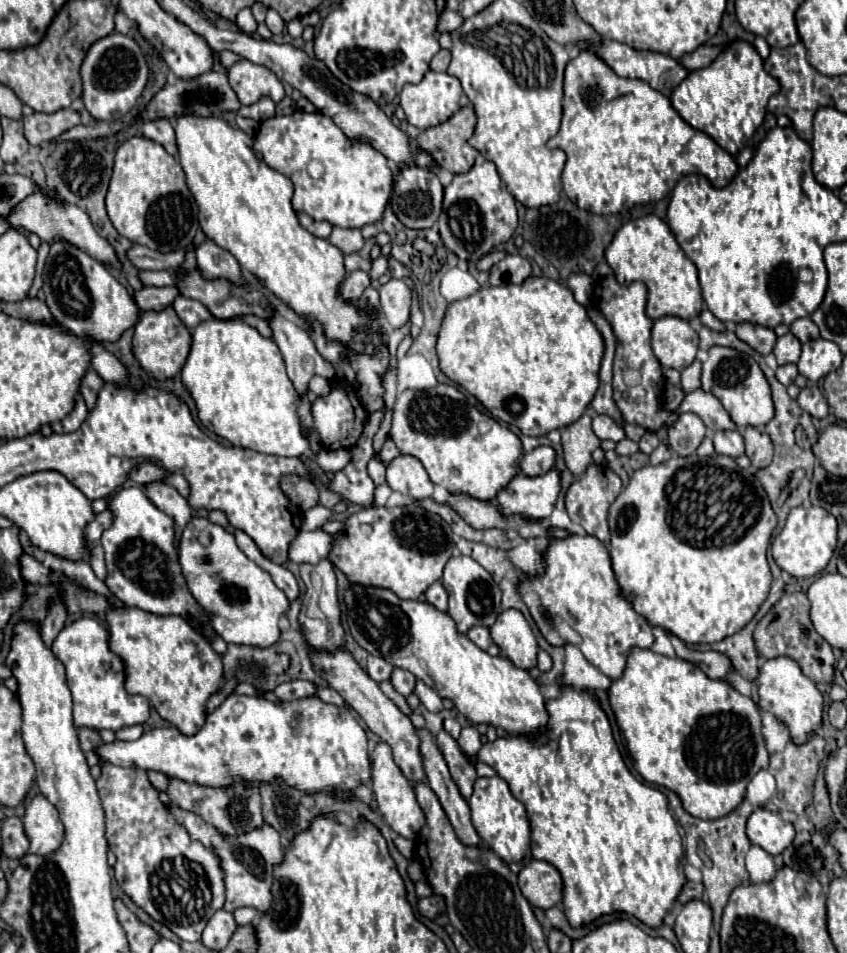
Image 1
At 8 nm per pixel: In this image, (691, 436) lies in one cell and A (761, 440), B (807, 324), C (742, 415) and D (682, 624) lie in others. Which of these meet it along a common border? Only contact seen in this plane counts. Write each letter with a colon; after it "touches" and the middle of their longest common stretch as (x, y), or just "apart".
A: apart
B: apart
C: apart
D: touches (685, 455)

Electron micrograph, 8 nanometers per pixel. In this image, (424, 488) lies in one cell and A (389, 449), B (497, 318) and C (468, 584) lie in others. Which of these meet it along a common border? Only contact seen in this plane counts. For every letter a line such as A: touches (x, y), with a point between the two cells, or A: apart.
A: touches (392, 459)
B: apart
C: apart

